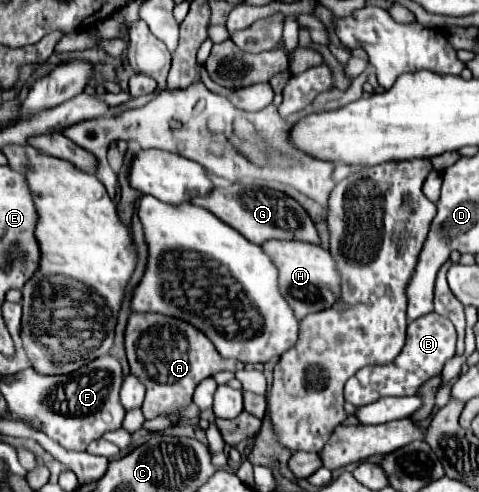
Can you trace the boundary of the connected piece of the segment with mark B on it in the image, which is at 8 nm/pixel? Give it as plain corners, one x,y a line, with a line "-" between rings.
430,312
414,322
408,324
406,344
400,356
390,366
366,366
358,370
344,386
344,398
346,402
354,406
366,406
376,402
384,396
416,396
422,384
426,384
430,378
440,376
444,364
454,356
456,348
456,330
454,324
450,324
446,318
438,316
436,312

